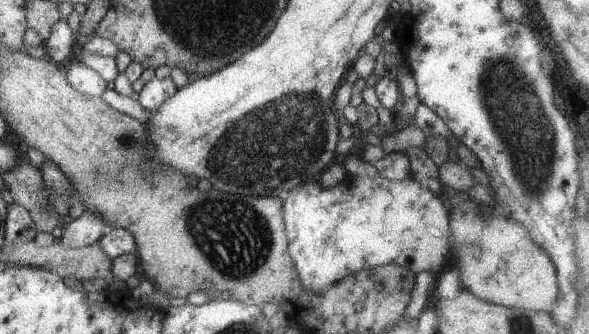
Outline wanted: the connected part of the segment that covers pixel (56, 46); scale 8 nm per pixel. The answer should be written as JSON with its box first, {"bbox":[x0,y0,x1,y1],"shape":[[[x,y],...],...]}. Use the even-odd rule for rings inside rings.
{"bbox":[44,18,78,65],"shape":[[[62,18],[51,25],[51,35],[44,40],[47,55],[56,65],[69,59],[70,55],[78,49],[77,39],[71,31],[68,19]]]}

